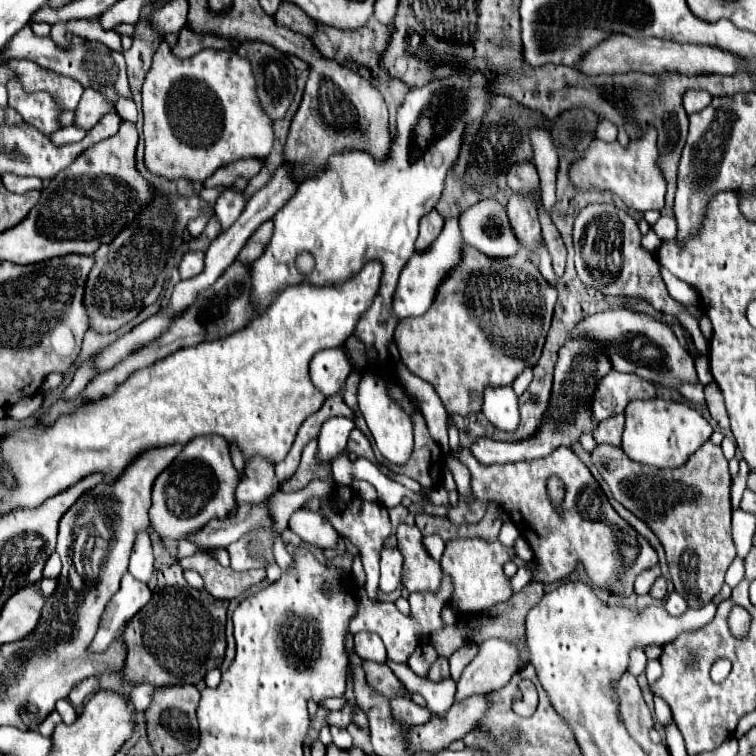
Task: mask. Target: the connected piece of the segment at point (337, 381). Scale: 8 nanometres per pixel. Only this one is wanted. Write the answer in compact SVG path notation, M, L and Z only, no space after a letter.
M341 348L319 350L319 354L311 360L311 380L325 396L337 394L351 370L353 366Z

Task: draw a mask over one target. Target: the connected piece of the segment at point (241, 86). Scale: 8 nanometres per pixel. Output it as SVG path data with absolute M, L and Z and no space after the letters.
M161 42L157 54L153 56L151 70L147 72L145 82L143 82L143 138L145 138L145 168L151 174L165 176L169 180L187 178L191 182L203 182L217 168L223 168L223 166L227 166L227 164L231 164L235 160L241 160L241 158L265 158L271 152L271 146L273 146L273 122L271 122L271 118L267 118L267 114L259 106L259 100L257 100L257 94L255 94L255 80L253 80L253 74L251 74L249 60L241 58L235 50L217 50L215 52L213 48L205 48L199 54L181 60L181 58L173 56L167 42Z

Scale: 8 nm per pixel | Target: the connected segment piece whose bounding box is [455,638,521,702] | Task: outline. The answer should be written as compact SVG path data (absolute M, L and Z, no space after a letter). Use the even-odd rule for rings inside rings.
M487 640L479 646L475 660L463 670L457 682L455 700L463 700L475 692L503 688L509 678L521 670L521 648L507 640Z

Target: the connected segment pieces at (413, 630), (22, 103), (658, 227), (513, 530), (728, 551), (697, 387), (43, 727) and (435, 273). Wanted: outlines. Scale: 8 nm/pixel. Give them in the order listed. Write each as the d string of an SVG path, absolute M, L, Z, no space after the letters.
M443 576L441 588L437 594L427 594L427 592L415 592L411 594L411 616L403 616L393 602L371 602L365 594L363 588L359 588L359 610L357 616L351 622L351 632L375 632L383 638L385 648L387 648L387 656L393 662L407 662L407 658L411 656L411 652L417 648L421 634L431 634L439 628L443 628L441 622L441 608L451 600L451 580Z
M13 78L7 82L9 90L9 106L15 108L23 120L31 126L35 126L45 136L51 136L61 128L59 116L63 112L63 106L57 106L57 102L47 92L25 92L23 86L19 86L19 80Z
M661 216L661 218L653 224L653 232L661 238L661 242L667 242L667 240L675 238L675 234L677 234L677 224L675 224L675 218Z
M513 522L503 523L498 535L499 541L506 547L512 547L515 540L520 536L519 530Z
M711 440L705 442L691 456L691 460L677 470L657 470L655 466L631 462L621 448L609 446L609 444L599 444L591 452L591 460L595 462L597 468L601 468L601 476L609 484L613 498L621 502L627 510L631 510L635 516L639 516L663 542L675 592L679 592L687 600L689 608L699 608L709 604L713 596L719 594L719 588L725 582L725 570L737 556L735 544L731 538L731 502L729 502L731 474L721 446L713 444Z
M685 382L679 386L679 394L685 396L687 400L693 400L693 402L699 402L699 404L705 404L705 398L703 398L703 386L697 382L697 384L691 384L691 382Z
M53 710L53 712L51 712L51 714L49 714L41 724L39 724L39 732L41 732L43 736L51 736L57 724L61 724L61 716Z
M447 218L443 232L439 234L439 238L435 240L435 244L425 250L425 252L415 252L413 258L405 264L405 268L401 270L395 294L393 294L393 308L395 308L395 318L401 322L405 318L415 318L415 316L423 316L433 298L435 298L435 290L439 288L439 282L443 282L443 278L447 274L451 274L451 270L455 266L459 266L459 262L463 260L463 236L461 236L461 228L459 228L459 220L457 218Z

